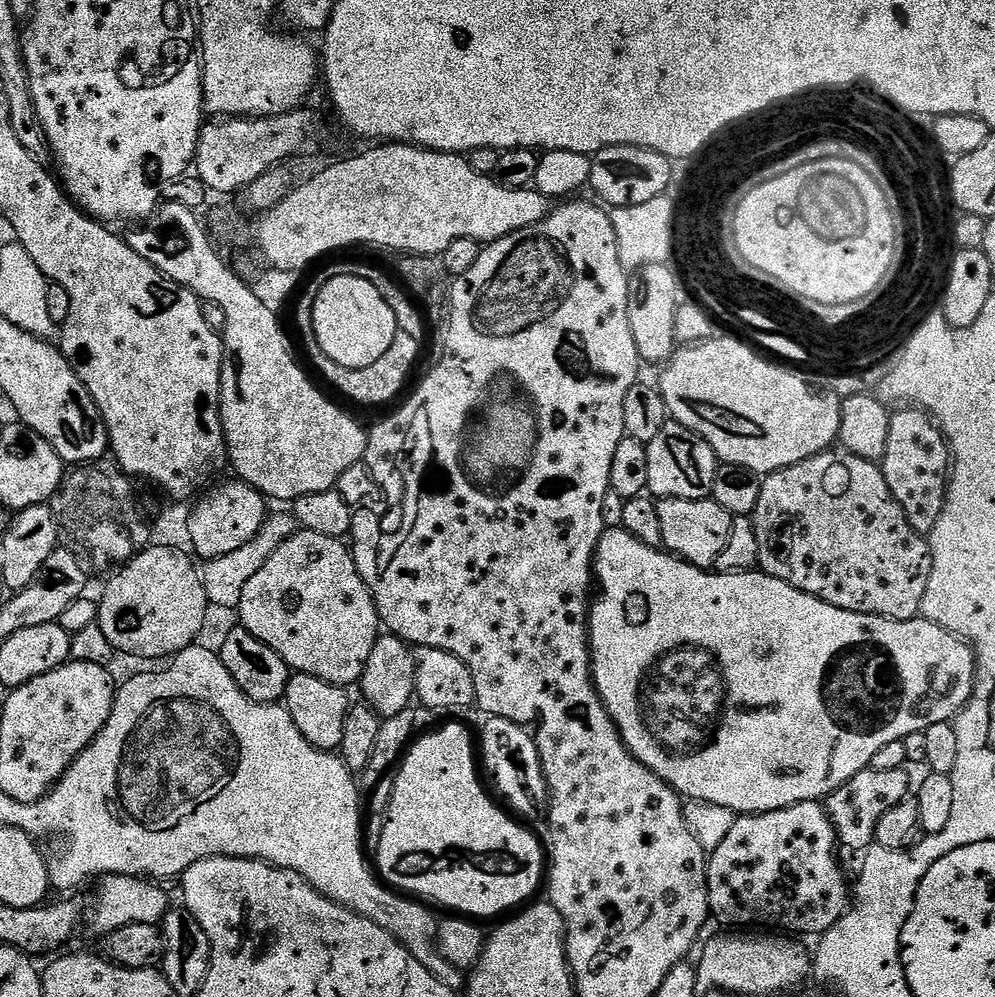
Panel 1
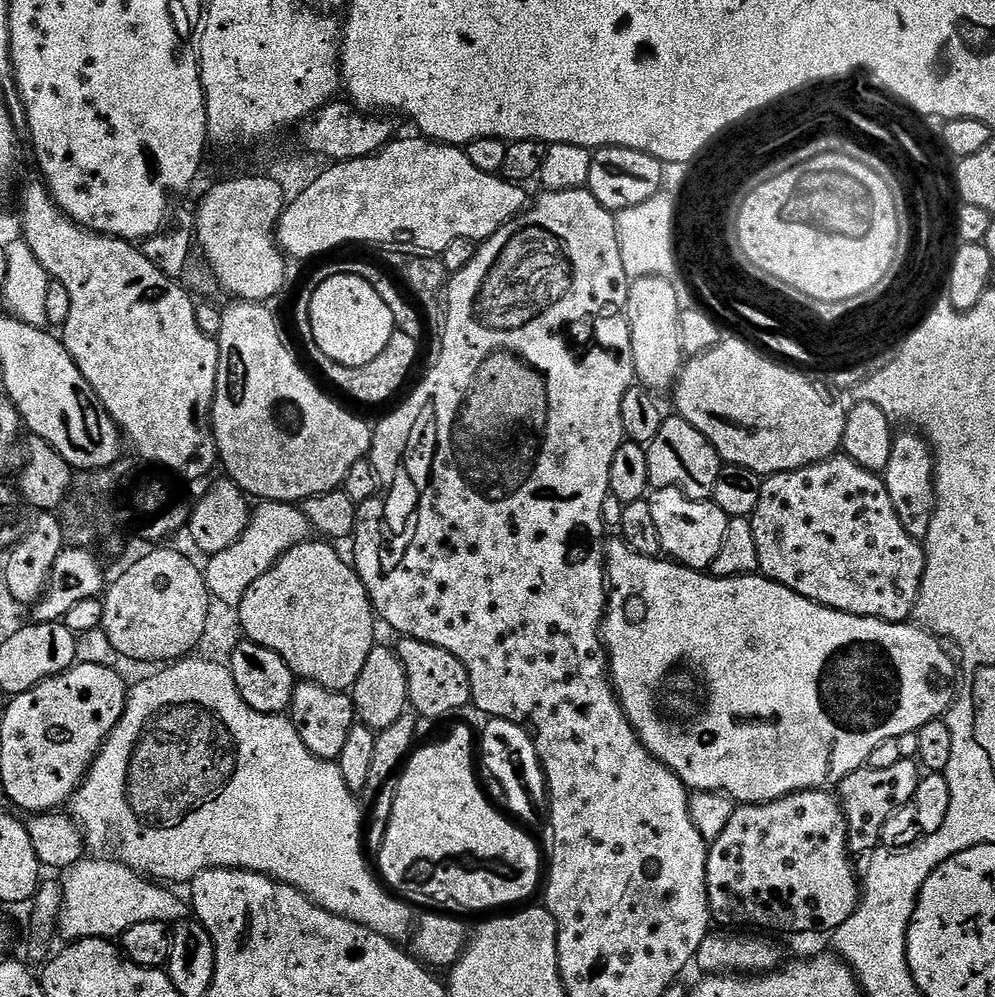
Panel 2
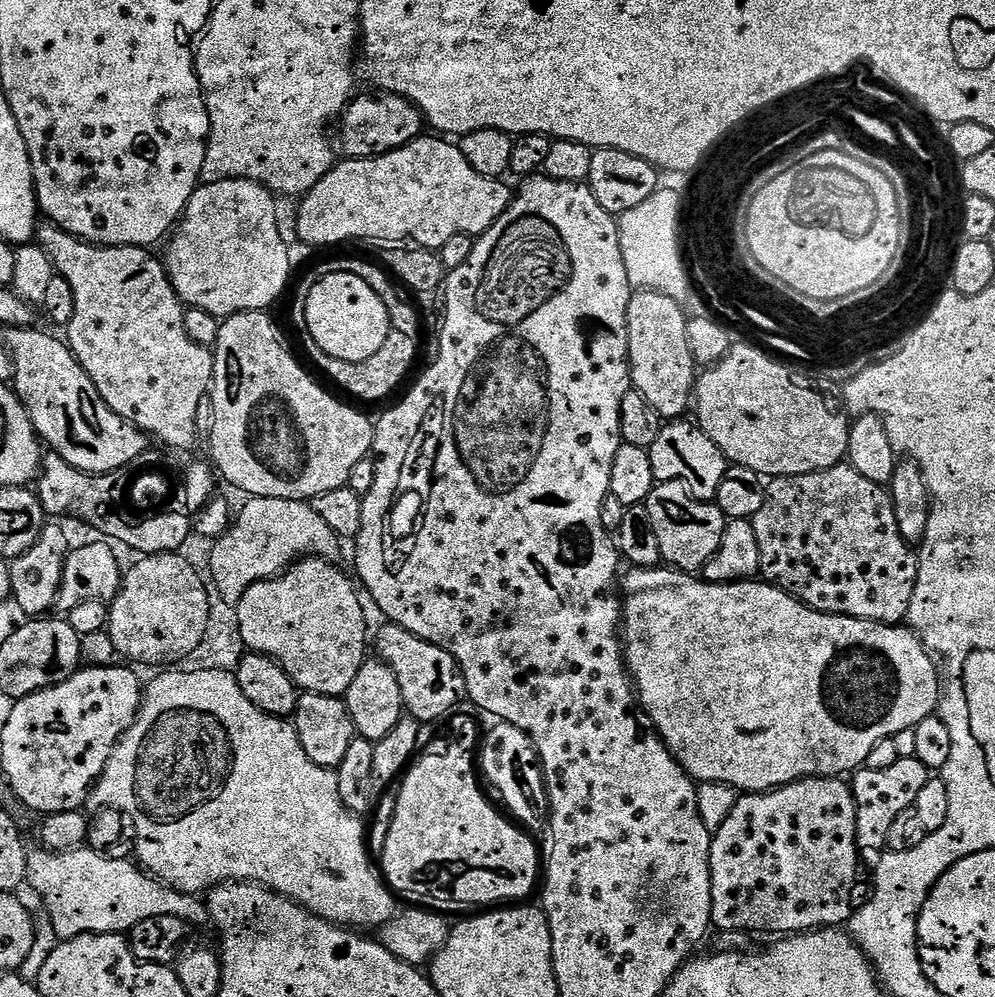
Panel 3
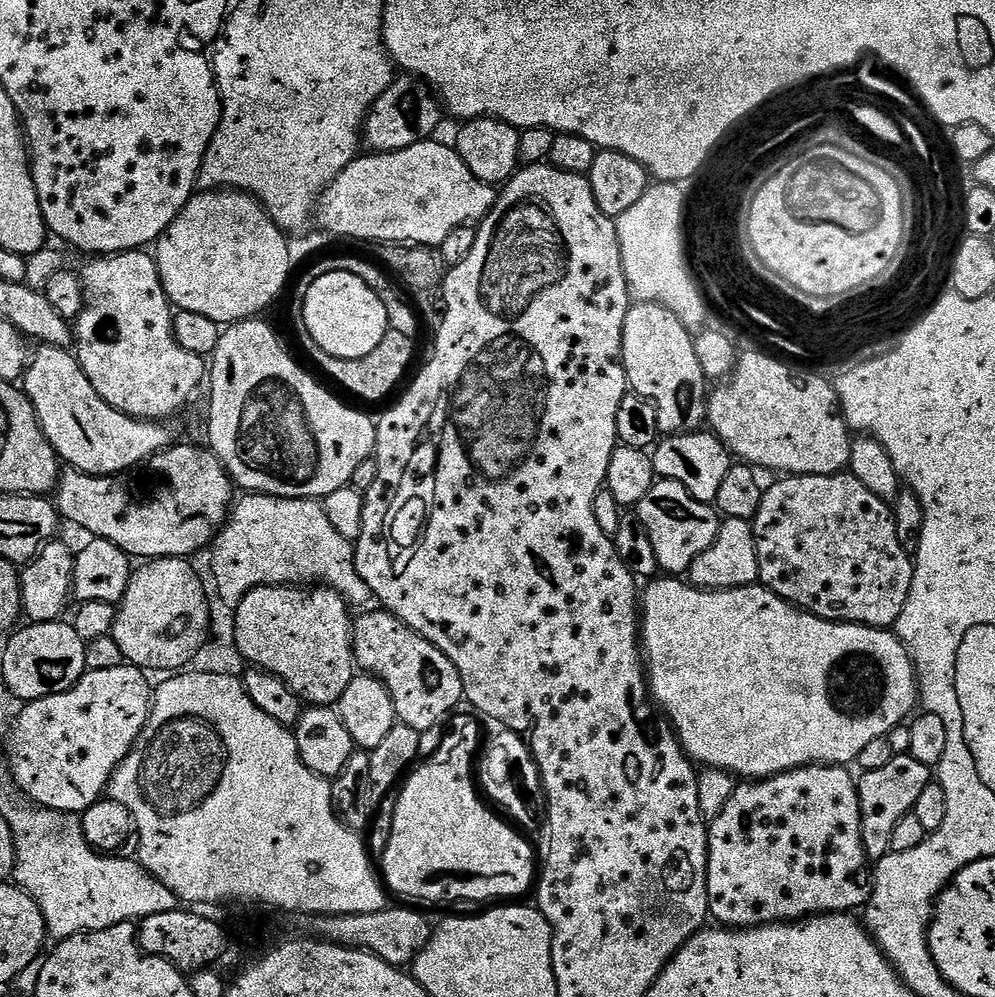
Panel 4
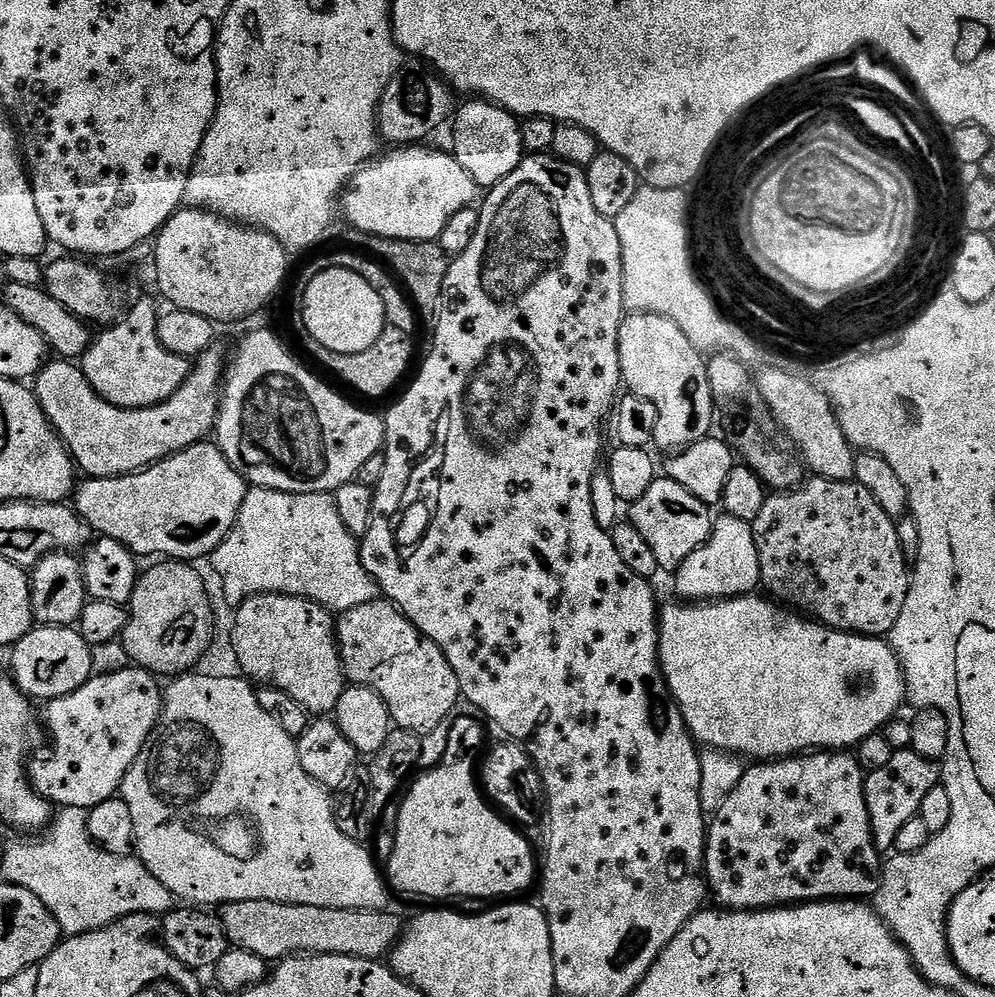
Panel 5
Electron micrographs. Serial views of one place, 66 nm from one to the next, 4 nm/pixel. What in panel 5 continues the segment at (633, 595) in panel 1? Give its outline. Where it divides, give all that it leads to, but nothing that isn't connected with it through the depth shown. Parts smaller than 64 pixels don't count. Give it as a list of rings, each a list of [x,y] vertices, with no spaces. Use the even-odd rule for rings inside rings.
[[[760,594],[733,596],[727,600],[711,602],[675,602],[659,609],[658,629],[660,631],[660,670],[668,691],[680,708],[688,733],[697,745],[708,750],[731,752],[752,762],[783,760],[786,756],[807,754],[813,750],[852,750],[868,736],[877,735],[906,700],[904,674],[901,671],[896,652],[887,639],[878,636],[860,636],[856,632],[840,632],[827,628],[811,618],[805,618]]]

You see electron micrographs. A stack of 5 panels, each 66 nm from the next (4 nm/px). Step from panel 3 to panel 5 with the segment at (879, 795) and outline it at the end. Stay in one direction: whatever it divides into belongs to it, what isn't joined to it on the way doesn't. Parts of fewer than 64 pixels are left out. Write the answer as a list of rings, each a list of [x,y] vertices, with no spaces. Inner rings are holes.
[[[911,750],[893,751],[890,762],[886,762],[886,766],[865,775],[866,810],[870,814],[872,837],[877,852],[888,854],[895,849],[898,830],[902,830],[902,826],[906,826],[910,818],[919,816],[926,794],[930,794],[930,790],[938,787],[941,780],[941,765],[935,760],[922,758],[922,754]]]

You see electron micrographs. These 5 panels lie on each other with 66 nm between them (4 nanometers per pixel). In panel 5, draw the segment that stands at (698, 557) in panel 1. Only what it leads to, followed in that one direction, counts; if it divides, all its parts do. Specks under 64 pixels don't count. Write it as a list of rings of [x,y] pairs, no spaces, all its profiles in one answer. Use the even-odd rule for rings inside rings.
[[[658,478],[630,506],[630,522],[642,534],[650,550],[654,550],[654,558],[658,558],[661,570],[675,570],[680,567],[698,546],[702,546],[710,538],[714,523],[714,512],[709,505],[702,503],[690,490],[678,486],[678,482],[667,478]]]

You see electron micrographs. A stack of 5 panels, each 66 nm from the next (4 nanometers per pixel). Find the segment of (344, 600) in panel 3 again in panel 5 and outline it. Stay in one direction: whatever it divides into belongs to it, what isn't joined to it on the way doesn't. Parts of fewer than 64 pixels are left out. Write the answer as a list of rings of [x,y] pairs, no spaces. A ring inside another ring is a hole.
[[[267,592],[251,596],[235,609],[230,635],[241,673],[253,685],[276,688],[309,714],[332,714],[346,687],[333,613],[297,596]]]

